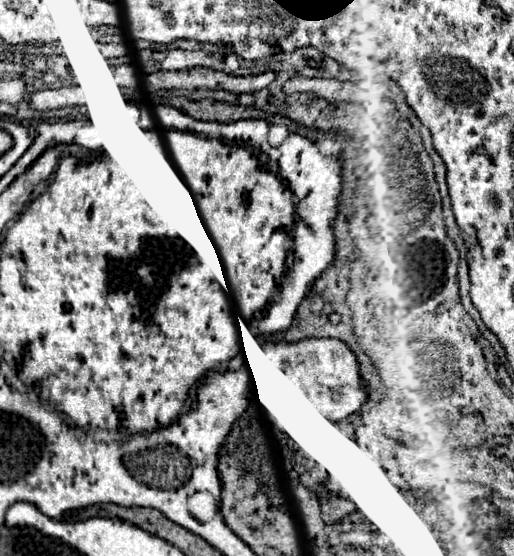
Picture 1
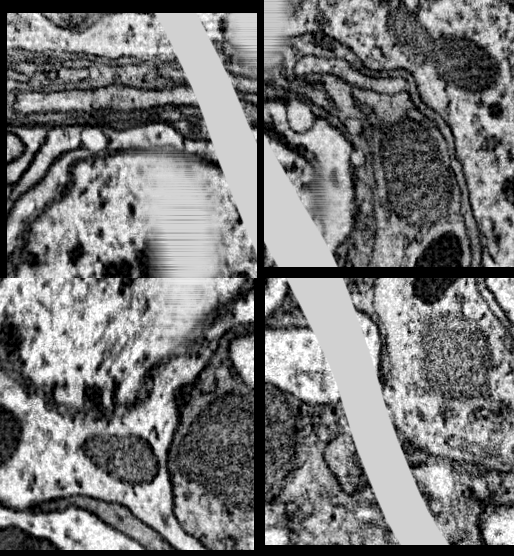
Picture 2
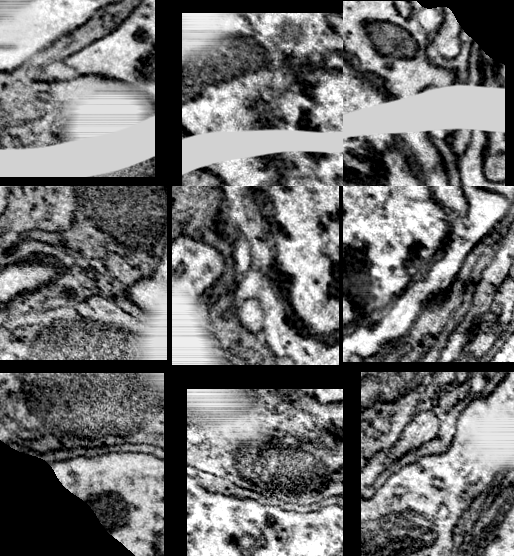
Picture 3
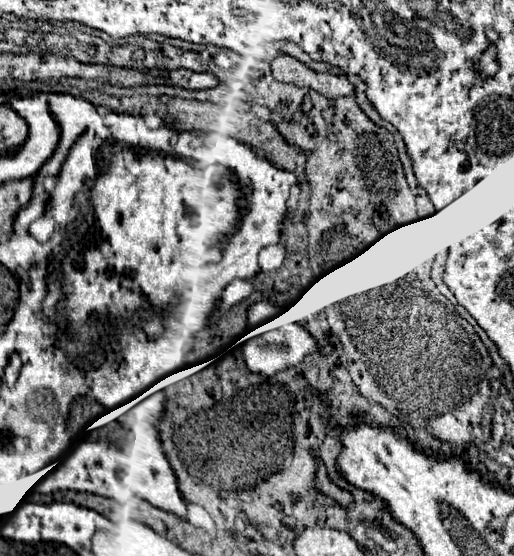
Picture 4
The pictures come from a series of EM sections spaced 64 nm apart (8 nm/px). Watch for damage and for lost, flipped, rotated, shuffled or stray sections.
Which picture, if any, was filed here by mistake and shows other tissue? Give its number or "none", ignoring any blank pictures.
none

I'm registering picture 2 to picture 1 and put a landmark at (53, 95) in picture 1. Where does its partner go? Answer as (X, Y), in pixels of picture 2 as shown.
(48, 102)

